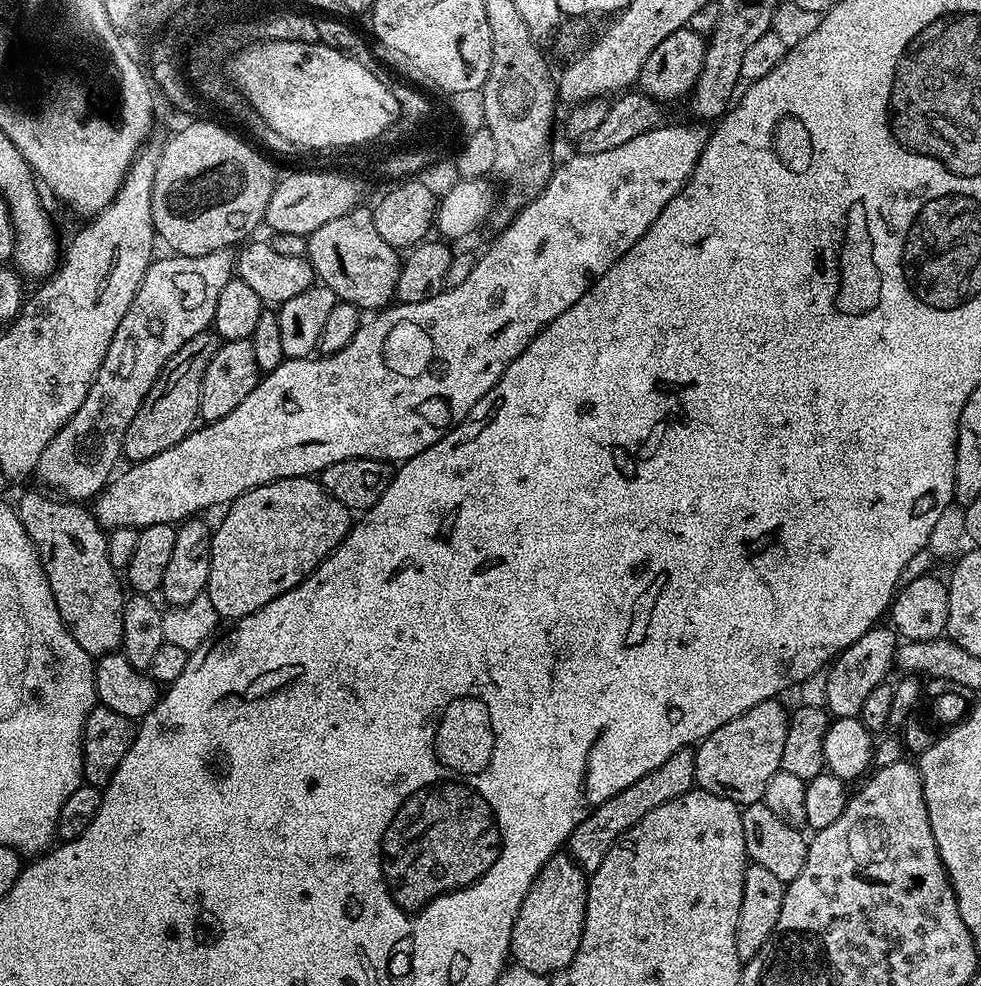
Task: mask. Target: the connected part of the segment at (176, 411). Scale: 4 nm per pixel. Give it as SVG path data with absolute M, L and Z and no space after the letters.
M209 330L190 338L178 354L166 362L160 371L160 377L146 394L138 414L126 426L122 456L125 461L139 462L149 460L162 450L170 450L170 446L180 444L189 432L197 427L200 420L200 395L202 394L202 378L206 374L206 366L210 366L210 358L220 349L222 341L215 331Z

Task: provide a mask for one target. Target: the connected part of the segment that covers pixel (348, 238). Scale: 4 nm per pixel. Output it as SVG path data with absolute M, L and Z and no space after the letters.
M371 207L355 208L342 214L342 218L334 218L334 222L326 222L326 226L318 226L318 230L314 230L311 236L307 237L307 241L307 257L316 272L316 280L323 287L332 288L337 301L345 300L361 310L367 310L367 308L383 310L393 303L402 256L397 249L390 246L390 242L385 242L378 234Z

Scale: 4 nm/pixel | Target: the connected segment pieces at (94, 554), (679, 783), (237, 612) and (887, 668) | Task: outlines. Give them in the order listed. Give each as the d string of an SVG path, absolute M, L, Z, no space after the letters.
M44 492L26 493L20 504L18 503L18 511L22 526L28 531L28 537L32 539L40 555L44 573L50 582L50 590L54 594L54 602L58 602L58 614L62 614L62 622L66 622L66 626L74 634L74 642L78 642L78 646L82 646L86 654L99 658L107 652L117 651L122 642L122 610L126 592L122 587L121 577L120 580L116 577L119 576L118 569L110 562L105 529L100 527L89 509L88 512L84 509L87 507L83 503L57 498Z
M683 748L681 752L676 752L670 758L666 758L666 762L658 766L658 770L646 774L646 778L638 778L634 786L626 786L626 790L614 794L614 798L593 808L591 814L576 827L574 834L570 834L566 845L567 851L580 865L582 871L591 874L594 870L598 870L598 866L602 866L602 858L606 858L610 846L614 846L614 842L622 833L630 830L630 826L634 826L642 818L646 818L650 810L693 791L695 783L695 751L692 748Z
M295 476L258 486L228 505L226 518L212 533L210 578L206 595L225 621L241 620L286 590L298 586L346 538L354 523L353 513L320 485L319 479Z
M877 626L862 634L858 642L854 642L846 651L840 653L827 669L828 677L824 680L823 703L827 711L833 717L859 716L862 705L866 703L866 697L874 691L874 686L885 683L889 679L888 675L894 672L897 647L897 633L891 627Z

